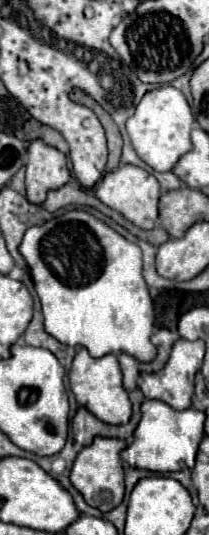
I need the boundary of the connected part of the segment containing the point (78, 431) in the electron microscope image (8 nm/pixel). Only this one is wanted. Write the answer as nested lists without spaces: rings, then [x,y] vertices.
[[[79,408],[77,414],[73,416],[73,422],[71,422],[71,430],[73,430],[73,438],[75,438],[75,444],[79,446],[89,446],[93,442],[95,436],[113,436],[113,438],[121,438],[121,440],[127,440],[133,436],[133,430],[137,426],[137,418],[133,418],[131,422],[123,424],[123,426],[111,426],[111,424],[105,424],[101,420],[97,420],[87,408]]]

